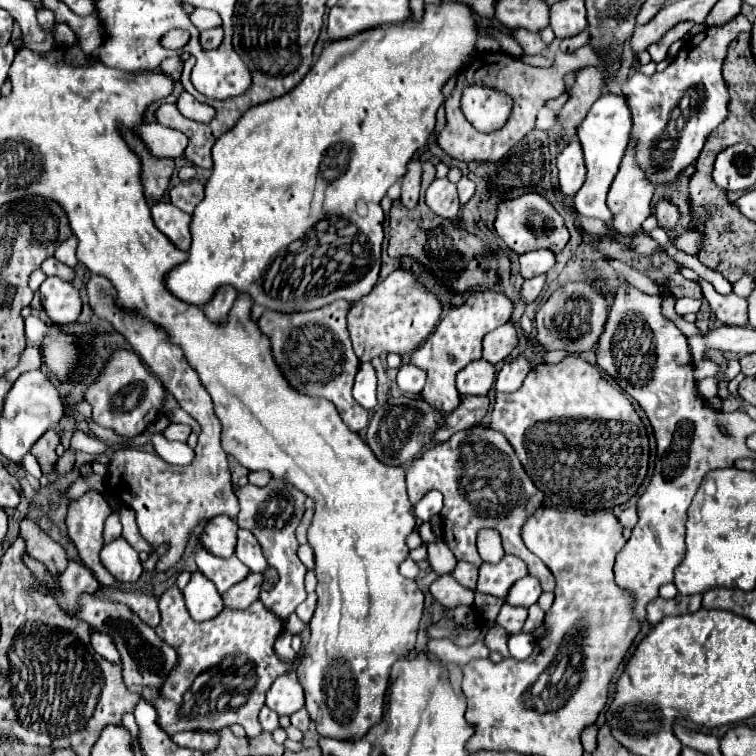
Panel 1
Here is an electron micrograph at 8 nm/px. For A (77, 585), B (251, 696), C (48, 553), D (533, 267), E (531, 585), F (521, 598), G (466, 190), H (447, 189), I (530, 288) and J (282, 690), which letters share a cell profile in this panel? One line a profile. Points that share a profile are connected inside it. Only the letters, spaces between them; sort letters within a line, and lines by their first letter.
A
B
C
D
E F
G
H
I
J

